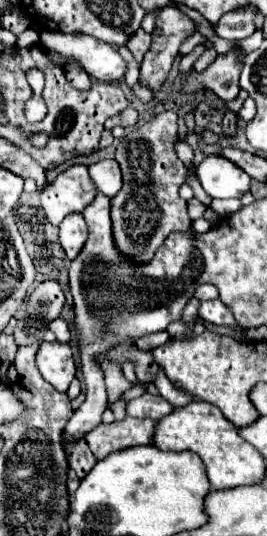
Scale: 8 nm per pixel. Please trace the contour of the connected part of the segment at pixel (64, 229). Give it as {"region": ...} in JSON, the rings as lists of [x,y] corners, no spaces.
{"region":[[[72,213],[64,217],[64,221],[60,223],[60,245],[64,247],[68,259],[74,259],[80,253],[86,237],[88,237],[88,229],[80,213]]]}

